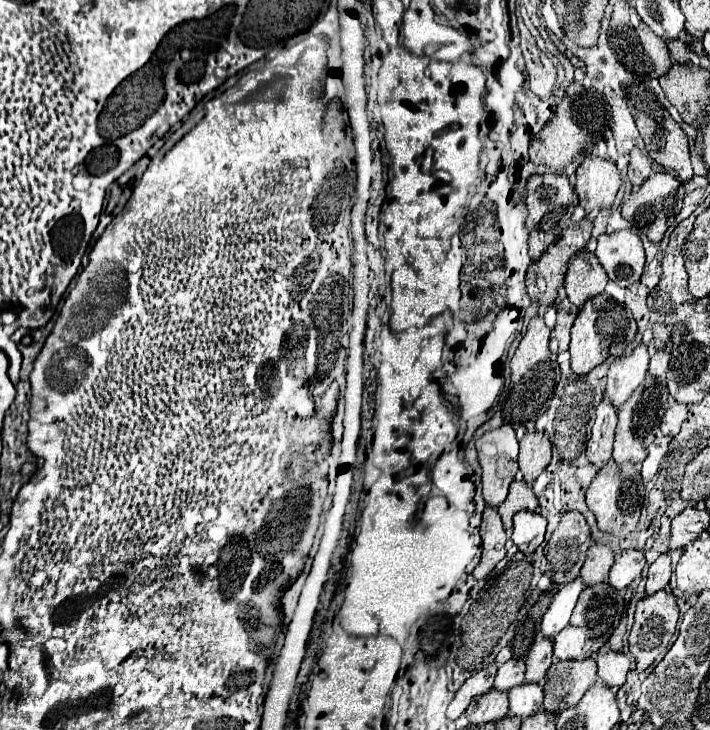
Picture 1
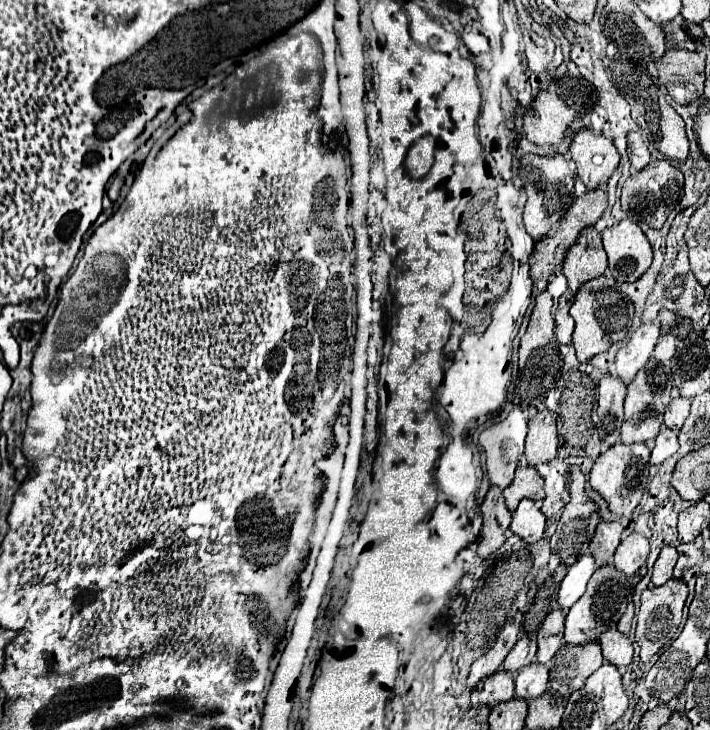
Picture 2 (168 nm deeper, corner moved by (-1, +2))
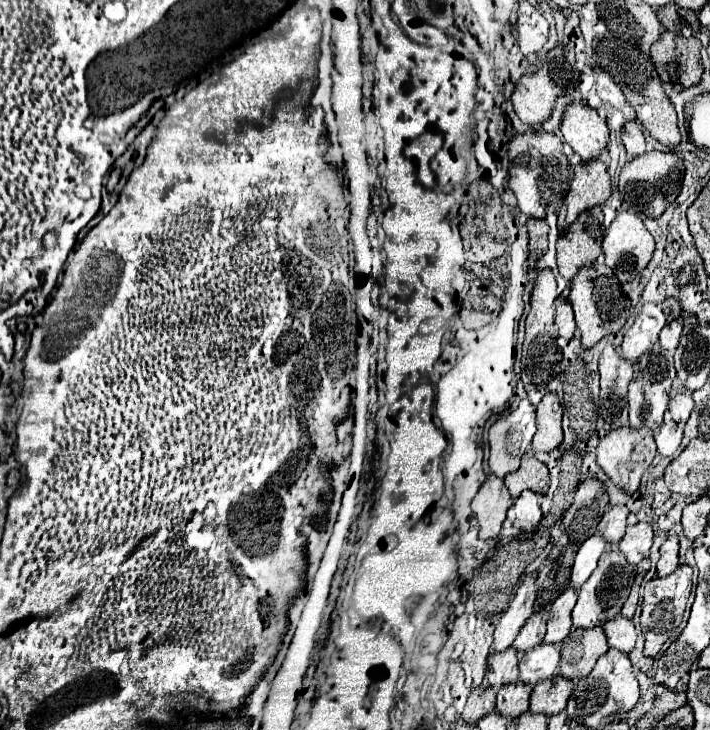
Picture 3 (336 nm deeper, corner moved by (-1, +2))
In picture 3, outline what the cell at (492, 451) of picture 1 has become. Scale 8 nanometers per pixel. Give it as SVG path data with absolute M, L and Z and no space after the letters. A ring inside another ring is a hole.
M523 399L515 411L501 417L489 429L489 467L499 479L519 467L521 455L535 435L535 407Z

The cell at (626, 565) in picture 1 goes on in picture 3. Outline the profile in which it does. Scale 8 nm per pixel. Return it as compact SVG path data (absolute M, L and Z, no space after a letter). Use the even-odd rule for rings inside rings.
M637 523L627 527L625 537L619 541L619 551L625 555L629 565L637 565L649 555L651 533L653 529L649 523Z

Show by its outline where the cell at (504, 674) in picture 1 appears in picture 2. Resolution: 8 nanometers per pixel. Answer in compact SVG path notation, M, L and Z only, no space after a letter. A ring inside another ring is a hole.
M523 635L523 637L515 643L515 647L511 649L511 653L505 657L503 669L505 669L505 671L511 671L511 673L517 673L521 667L525 667L525 665L529 665L529 663L535 661L535 653L537 653L537 649L535 649L533 637Z

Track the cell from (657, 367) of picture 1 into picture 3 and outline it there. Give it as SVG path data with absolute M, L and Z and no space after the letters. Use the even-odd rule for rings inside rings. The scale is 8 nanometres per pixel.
M673 321L663 327L663 331L659 335L659 343L663 349L675 351L675 347L679 345L679 337L681 337L681 321Z

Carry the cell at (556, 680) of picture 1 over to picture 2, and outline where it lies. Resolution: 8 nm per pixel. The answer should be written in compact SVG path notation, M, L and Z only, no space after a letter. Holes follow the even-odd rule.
M597 641L587 645L565 643L551 659L549 685L553 691L557 691L567 699L573 691L583 687L585 679L593 671L597 671L601 663L603 663L603 653Z

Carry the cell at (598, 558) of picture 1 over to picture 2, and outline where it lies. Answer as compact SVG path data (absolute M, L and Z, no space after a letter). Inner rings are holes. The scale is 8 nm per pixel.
M601 521L597 525L595 537L591 541L591 553L599 565L609 565L617 545L621 543L621 523L619 521Z

